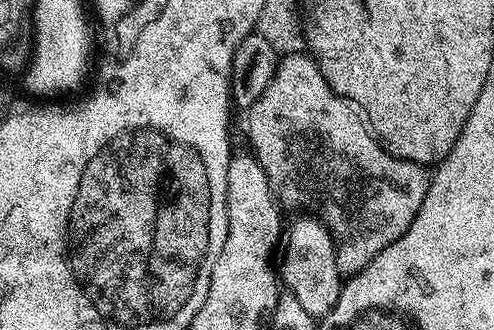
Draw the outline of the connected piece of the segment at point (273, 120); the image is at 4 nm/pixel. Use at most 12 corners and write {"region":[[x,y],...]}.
{"region":[[311,53],[246,111],[277,203],[357,274],[429,171],[395,158]]}

